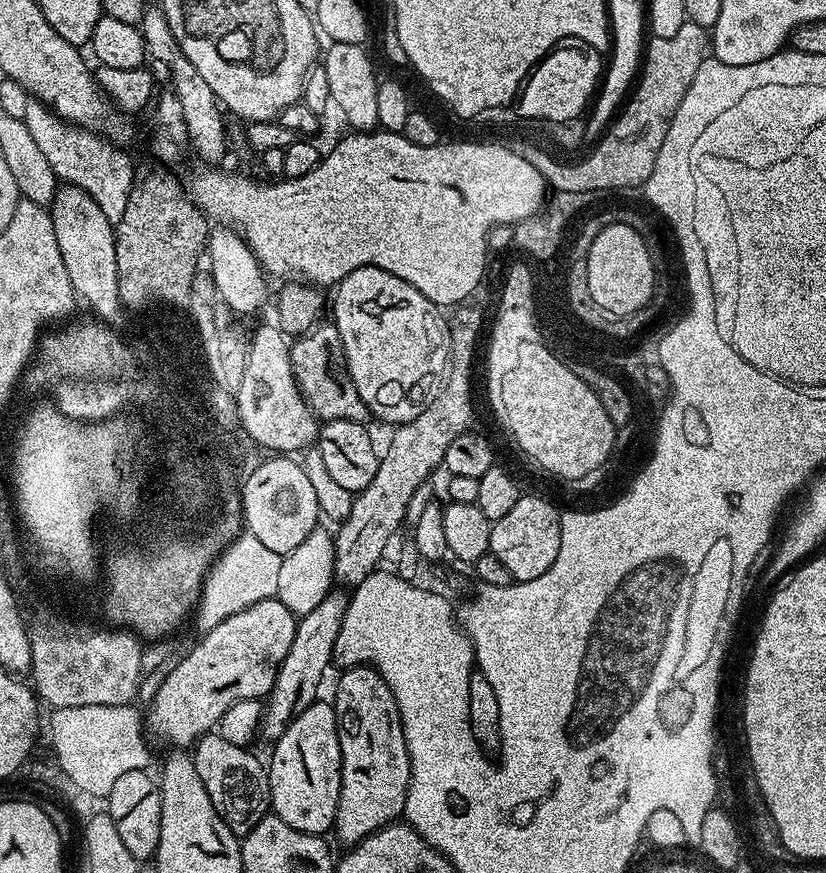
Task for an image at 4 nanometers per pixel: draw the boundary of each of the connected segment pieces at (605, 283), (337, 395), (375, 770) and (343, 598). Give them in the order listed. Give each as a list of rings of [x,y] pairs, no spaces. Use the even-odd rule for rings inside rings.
[[[610,224],[594,238],[587,256],[588,288],[594,302],[616,318],[628,318],[652,303],[655,270],[647,253],[649,241],[624,224]]]
[[[321,322],[295,337],[288,353],[296,385],[300,387],[300,393],[312,409],[313,416],[324,422],[349,420],[359,424],[364,424],[369,419],[368,407],[364,405],[362,398],[358,398],[358,390],[348,373],[348,363],[344,361],[342,342],[335,323]]]
[[[361,666],[359,668],[345,668],[339,673],[340,681],[336,684],[336,729],[338,730],[338,742],[340,743],[340,797],[338,798],[338,810],[336,811],[336,823],[334,833],[344,846],[351,846],[360,840],[365,840],[372,832],[377,832],[385,824],[393,823],[397,818],[404,815],[404,803],[408,797],[408,783],[410,782],[410,754],[406,750],[406,734],[402,730],[402,718],[398,714],[398,702],[394,702],[394,694],[390,686],[383,678],[376,673],[371,666]]]
[[[325,591],[297,619],[294,642],[290,642],[290,650],[286,650],[286,658],[280,663],[276,681],[262,708],[262,719],[258,725],[261,741],[264,739],[275,742],[288,729],[288,724],[293,718],[302,714],[302,710],[306,710],[311,704],[317,703],[316,691],[324,680],[324,671],[332,664],[332,647],[338,638],[342,618],[348,609],[350,596],[347,591],[344,592]]]

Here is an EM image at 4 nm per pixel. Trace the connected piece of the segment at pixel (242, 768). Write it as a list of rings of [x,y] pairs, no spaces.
[[[213,730],[200,737],[190,752],[198,770],[198,778],[202,778],[202,786],[206,786],[210,802],[214,802],[214,810],[218,810],[222,822],[226,822],[226,826],[230,826],[238,838],[254,830],[254,826],[258,826],[258,822],[269,815],[272,802],[265,761],[260,761],[248,751],[252,750],[245,746],[234,746],[234,742],[226,742],[219,731]]]

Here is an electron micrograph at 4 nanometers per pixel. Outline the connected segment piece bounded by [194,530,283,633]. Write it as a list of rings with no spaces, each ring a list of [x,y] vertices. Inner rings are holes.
[[[244,531],[225,548],[209,569],[200,593],[200,602],[194,621],[201,633],[208,632],[226,618],[256,605],[260,601],[275,599],[278,595],[279,571],[283,557],[265,545],[252,532]]]

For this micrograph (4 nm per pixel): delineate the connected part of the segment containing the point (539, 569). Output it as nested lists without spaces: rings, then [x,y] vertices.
[[[521,494],[504,517],[492,521],[488,551],[506,566],[513,581],[538,578],[538,574],[546,574],[554,566],[558,546],[562,546],[560,513],[561,509],[555,508],[544,496]]]

